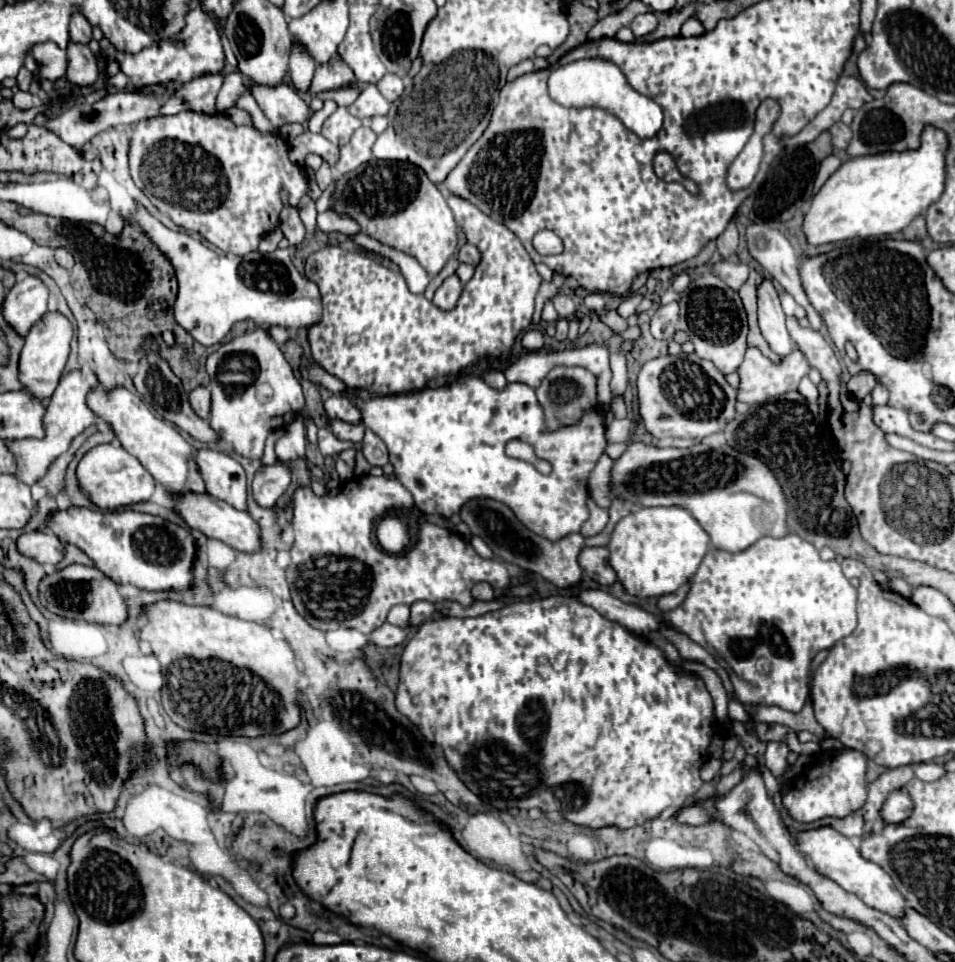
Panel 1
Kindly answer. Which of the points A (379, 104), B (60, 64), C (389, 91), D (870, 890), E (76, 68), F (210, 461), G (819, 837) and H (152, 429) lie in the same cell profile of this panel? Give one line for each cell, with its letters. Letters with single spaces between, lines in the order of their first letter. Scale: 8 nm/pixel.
A
B
C
D G
E
F
H

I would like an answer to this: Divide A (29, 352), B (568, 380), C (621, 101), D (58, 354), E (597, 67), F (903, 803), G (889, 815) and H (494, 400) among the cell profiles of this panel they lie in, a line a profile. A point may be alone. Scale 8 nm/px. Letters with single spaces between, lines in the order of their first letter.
A D
B
C E
F G
H

